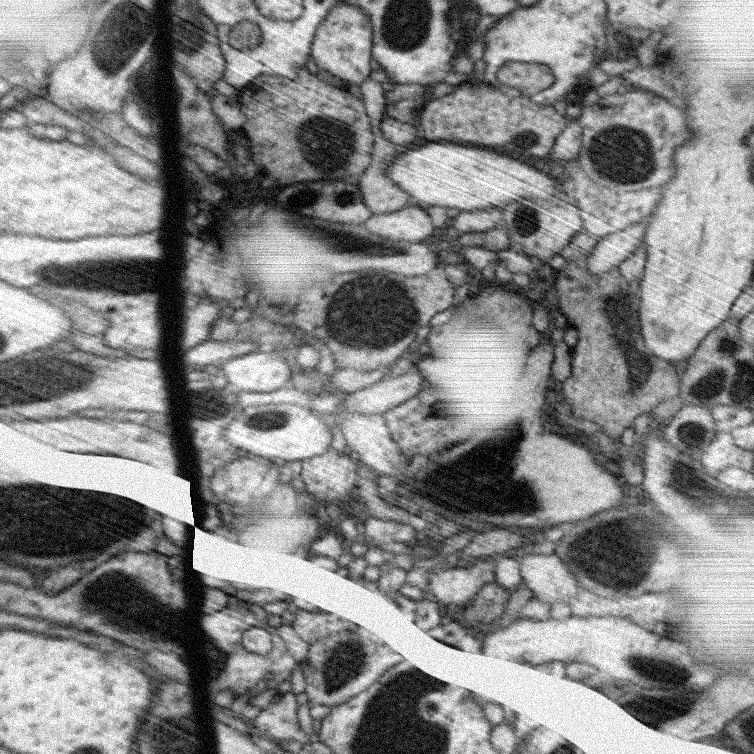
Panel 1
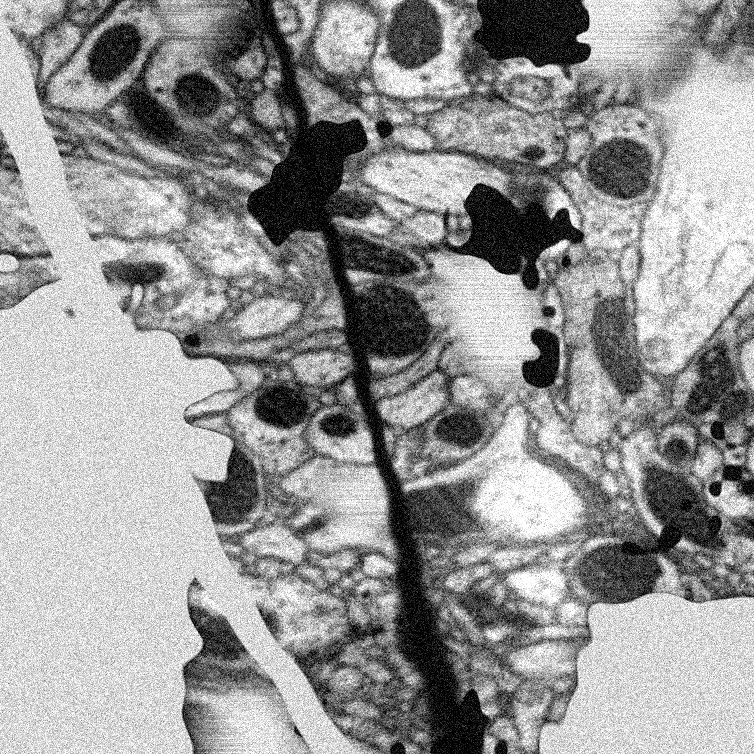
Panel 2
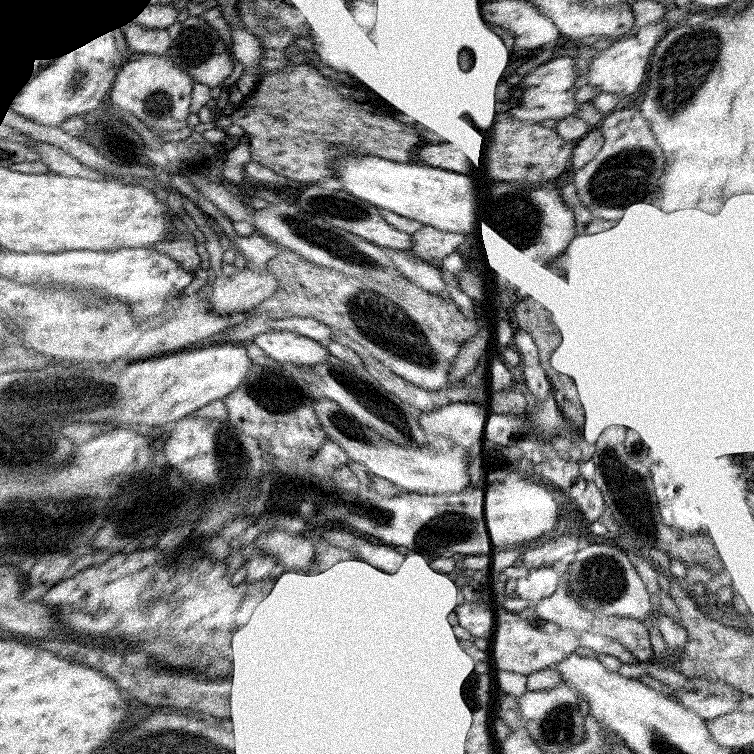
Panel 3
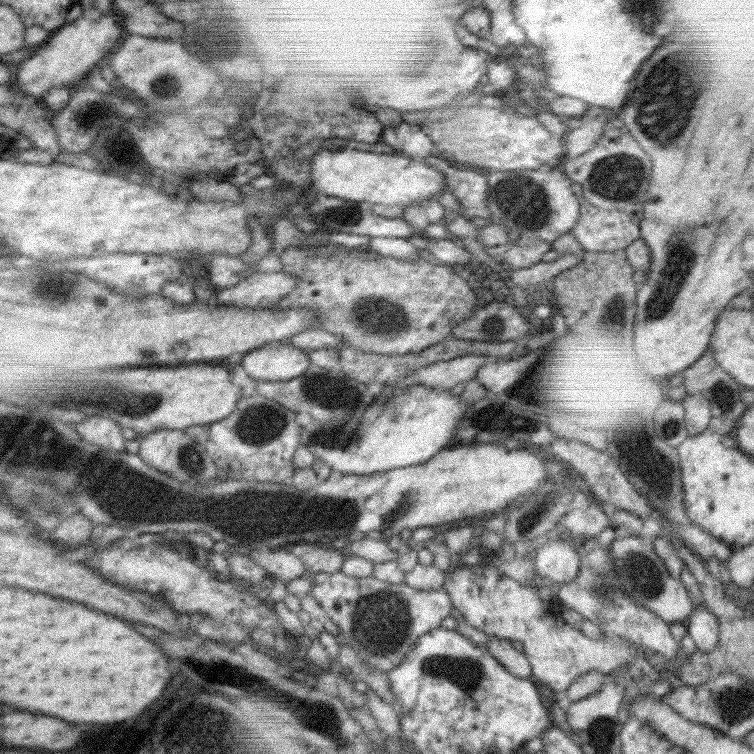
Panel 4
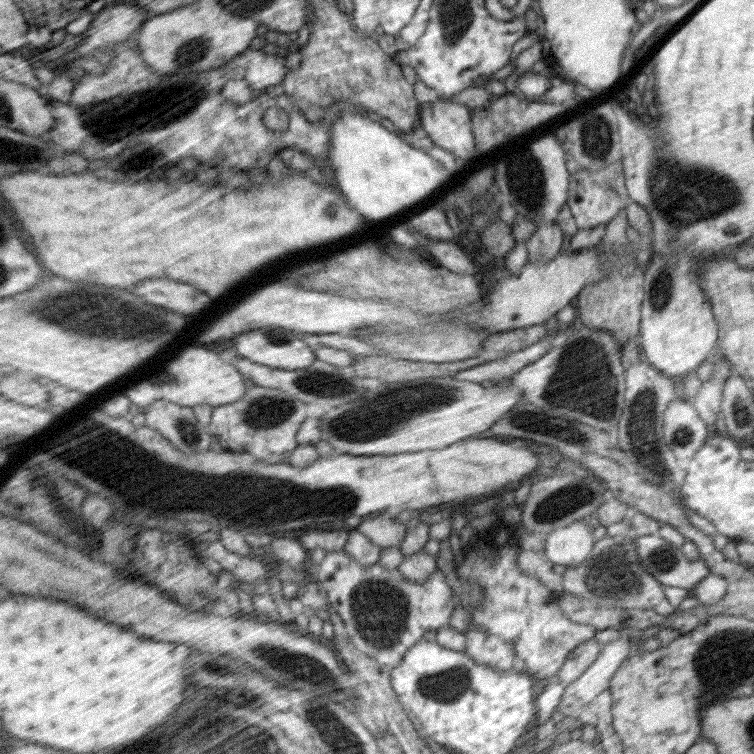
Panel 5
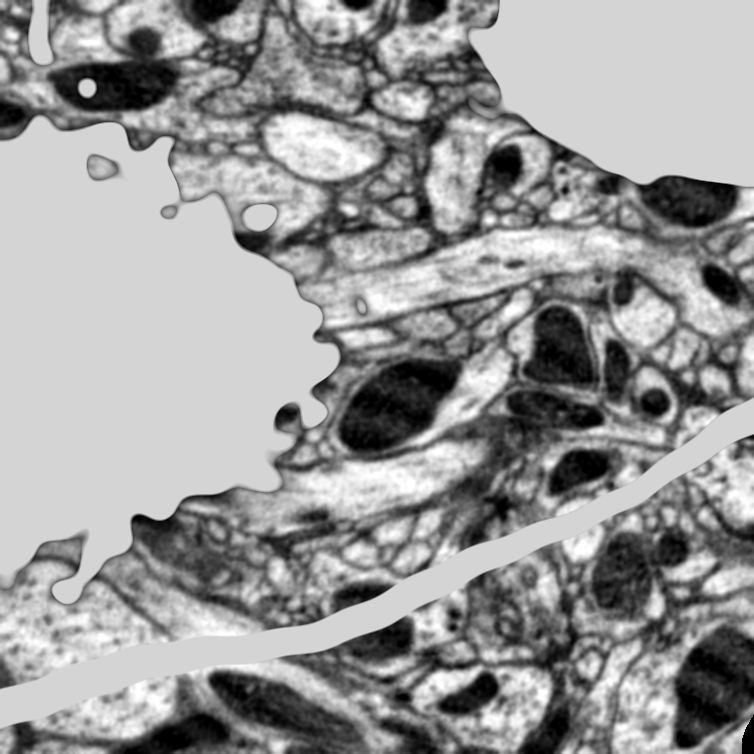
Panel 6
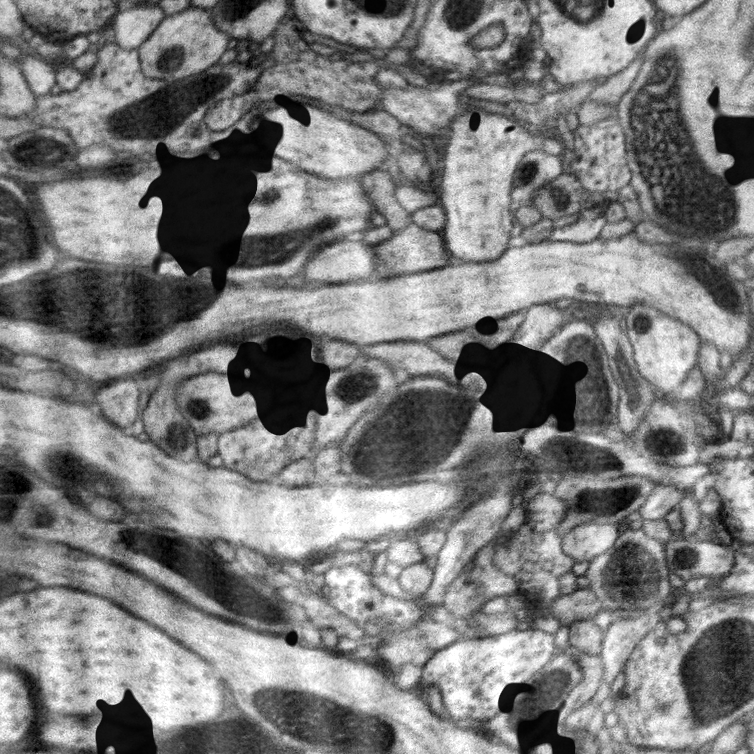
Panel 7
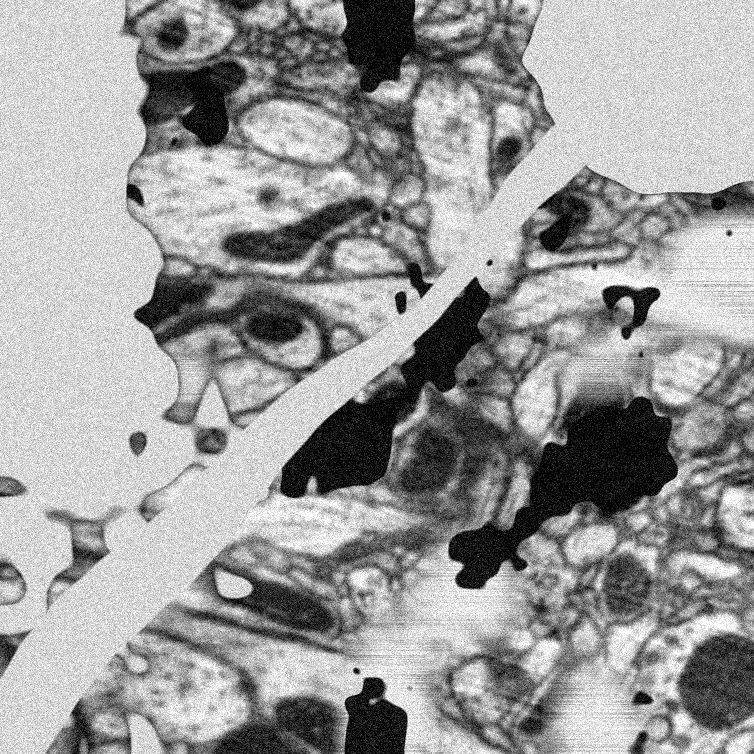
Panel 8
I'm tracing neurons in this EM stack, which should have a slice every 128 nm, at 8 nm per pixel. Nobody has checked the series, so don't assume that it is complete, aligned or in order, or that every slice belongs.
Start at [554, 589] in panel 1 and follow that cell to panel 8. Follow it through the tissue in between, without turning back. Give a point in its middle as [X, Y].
[584, 545]

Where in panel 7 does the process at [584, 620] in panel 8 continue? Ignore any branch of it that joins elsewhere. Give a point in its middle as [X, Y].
[584, 634]

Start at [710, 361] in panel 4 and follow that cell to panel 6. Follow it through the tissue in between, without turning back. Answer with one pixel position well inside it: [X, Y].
[715, 381]

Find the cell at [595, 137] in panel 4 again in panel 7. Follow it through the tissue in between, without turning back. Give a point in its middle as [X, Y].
[610, 94]

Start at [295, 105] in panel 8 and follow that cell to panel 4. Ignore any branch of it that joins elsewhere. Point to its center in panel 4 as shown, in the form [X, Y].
[387, 180]

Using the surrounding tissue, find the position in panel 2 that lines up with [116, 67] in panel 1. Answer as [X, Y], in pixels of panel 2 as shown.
[107, 85]

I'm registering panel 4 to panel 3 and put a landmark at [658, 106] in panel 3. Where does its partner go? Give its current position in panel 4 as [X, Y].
[648, 119]

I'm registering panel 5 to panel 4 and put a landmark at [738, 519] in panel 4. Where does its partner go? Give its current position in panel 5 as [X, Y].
[750, 521]

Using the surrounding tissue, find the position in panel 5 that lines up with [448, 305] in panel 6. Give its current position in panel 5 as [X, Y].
[486, 336]

